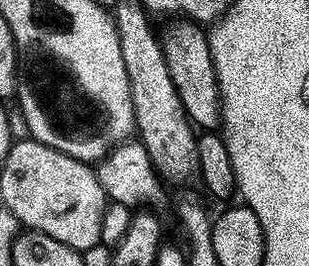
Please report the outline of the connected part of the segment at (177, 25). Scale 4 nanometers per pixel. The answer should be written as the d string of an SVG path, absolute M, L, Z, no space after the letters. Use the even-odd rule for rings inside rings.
M175 18L160 31L164 61L168 65L168 77L176 85L176 93L186 110L191 124L198 129L214 129L219 126L222 100L218 97L216 69L212 65L209 34L192 19Z

